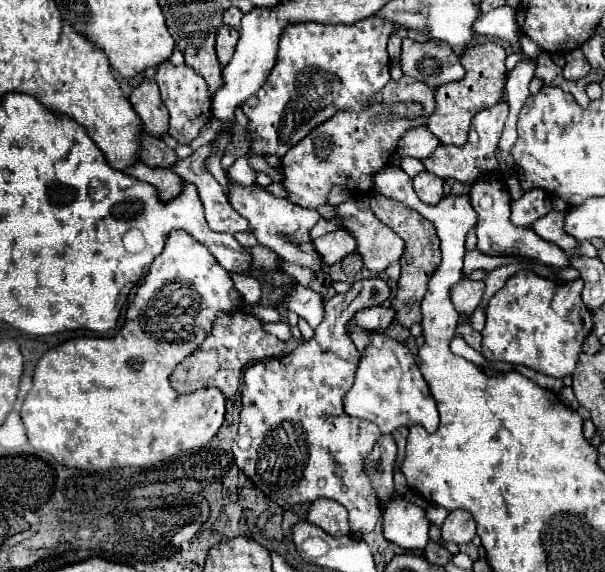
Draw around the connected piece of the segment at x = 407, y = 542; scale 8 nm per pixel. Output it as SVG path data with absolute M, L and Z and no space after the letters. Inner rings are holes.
M393 498L385 506L383 536L407 550L423 550L429 542L429 520L421 508L407 506L401 498Z

